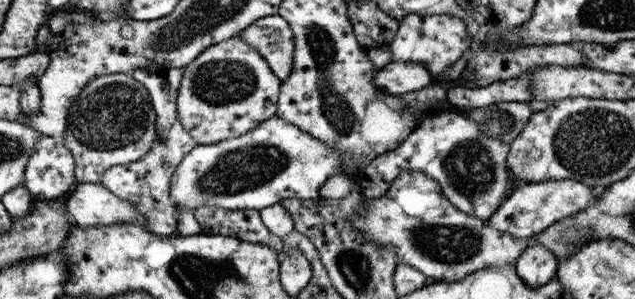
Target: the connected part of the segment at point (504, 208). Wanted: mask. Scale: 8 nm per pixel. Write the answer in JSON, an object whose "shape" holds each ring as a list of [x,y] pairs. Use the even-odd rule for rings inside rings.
{"shape":[[[571,179],[525,183],[512,191],[505,199],[505,203],[489,217],[489,225],[498,232],[508,233],[514,239],[534,237],[563,217],[588,208],[597,200],[600,189]]]}

